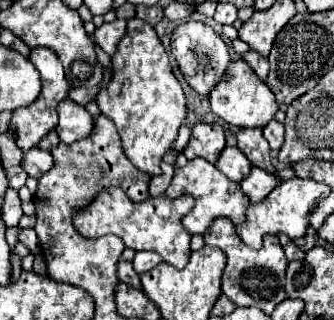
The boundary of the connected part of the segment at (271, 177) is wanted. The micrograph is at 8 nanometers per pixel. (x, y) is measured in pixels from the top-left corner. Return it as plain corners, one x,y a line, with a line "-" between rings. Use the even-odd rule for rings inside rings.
253,168
251,174
247,178
241,180
241,188
243,192
249,196
251,202
261,202
267,194
271,194
271,190
279,184
279,176
277,174
269,174
261,168

